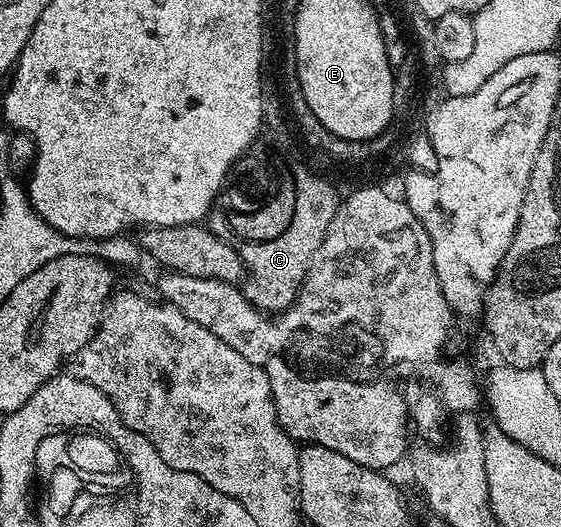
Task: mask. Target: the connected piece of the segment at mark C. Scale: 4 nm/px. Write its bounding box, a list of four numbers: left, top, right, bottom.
[212,167,340,314]

